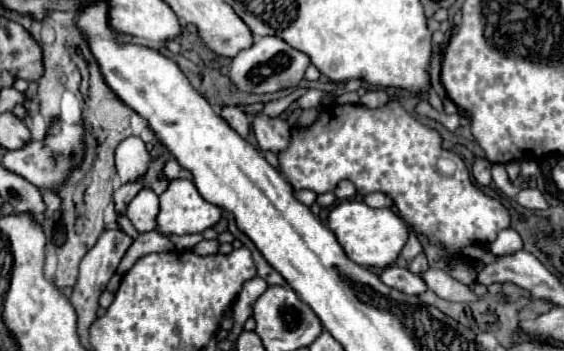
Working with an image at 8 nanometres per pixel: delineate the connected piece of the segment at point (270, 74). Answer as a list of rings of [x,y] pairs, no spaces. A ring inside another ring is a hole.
[[[261,36],[261,38],[255,38],[251,48],[241,50],[231,60],[229,78],[241,92],[269,94],[269,92],[277,92],[277,90],[283,90],[283,88],[297,86],[303,80],[303,72],[305,72],[307,66],[309,66],[307,54],[291,48],[279,36]]]

